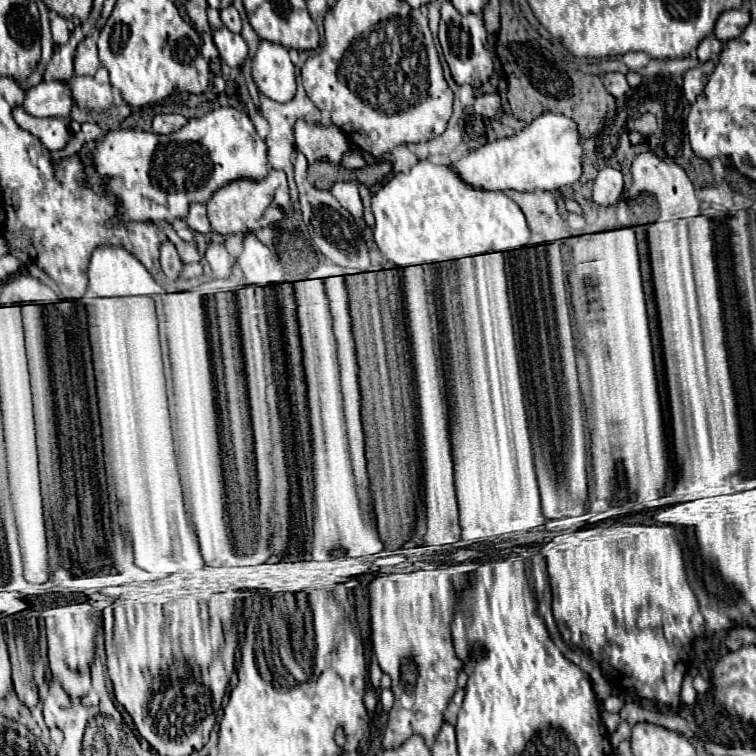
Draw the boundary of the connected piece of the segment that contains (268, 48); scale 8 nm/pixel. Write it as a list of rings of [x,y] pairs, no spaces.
[[[262,41],[252,61],[252,77],[260,93],[272,101],[286,103],[296,93],[296,67],[284,45]]]

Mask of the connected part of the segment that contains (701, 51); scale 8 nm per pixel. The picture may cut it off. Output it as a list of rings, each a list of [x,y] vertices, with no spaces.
[[[710,35],[698,45],[698,59],[700,59],[700,63],[704,63],[704,61],[712,59],[712,55],[720,55],[720,51],[722,51],[722,41],[718,41],[714,35]]]

